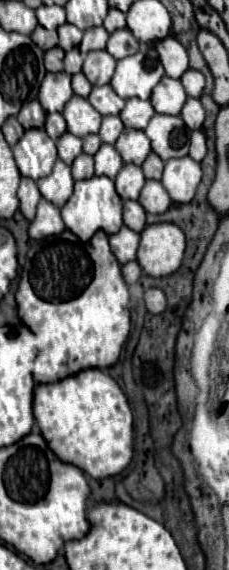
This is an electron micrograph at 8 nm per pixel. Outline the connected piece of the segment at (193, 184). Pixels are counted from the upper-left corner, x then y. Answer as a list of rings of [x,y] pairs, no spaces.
[[[182,157],[166,161],[162,185],[166,187],[174,203],[190,203],[196,195],[200,181],[202,181],[202,169],[200,163],[196,163],[194,159]]]

